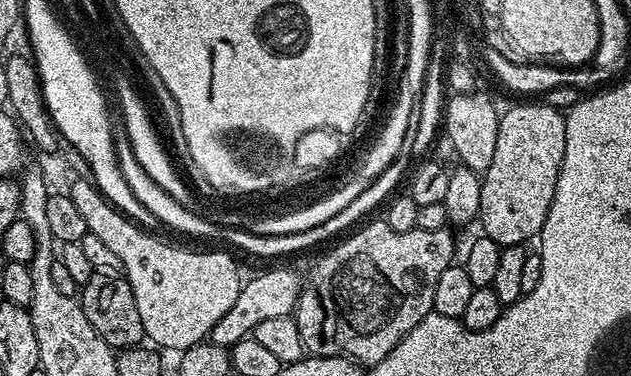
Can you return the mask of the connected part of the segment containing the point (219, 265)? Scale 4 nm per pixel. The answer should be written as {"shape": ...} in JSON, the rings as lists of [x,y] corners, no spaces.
{"shape":[[[74,180],[71,183],[68,193],[72,204],[76,204],[76,208],[84,215],[87,231],[94,233],[110,251],[116,252],[125,267],[124,277],[132,288],[132,296],[136,296],[136,309],[140,312],[140,324],[144,324],[146,338],[152,340],[154,337],[162,338],[165,334],[174,333],[182,338],[194,334],[194,342],[207,341],[220,316],[224,316],[224,312],[236,304],[236,296],[242,291],[244,278],[238,275],[237,264],[226,254],[197,254],[194,250],[181,250],[178,246],[158,254],[158,249],[164,246],[163,239],[146,233],[122,211],[114,209],[93,182]]]}

